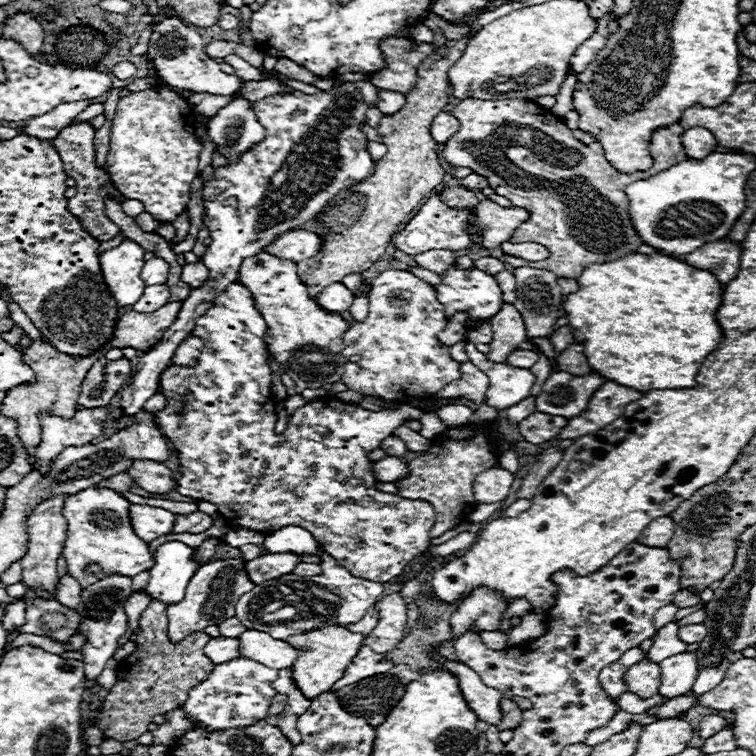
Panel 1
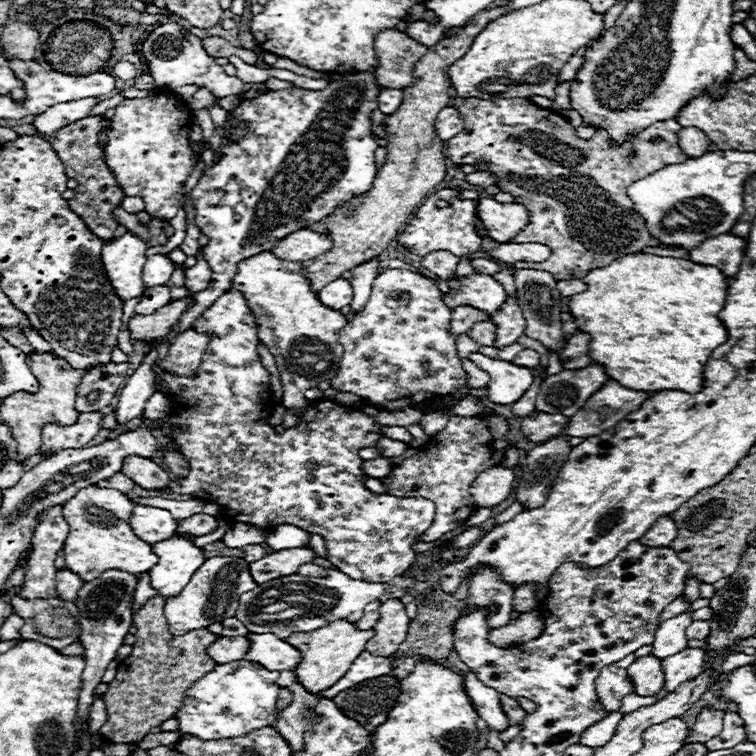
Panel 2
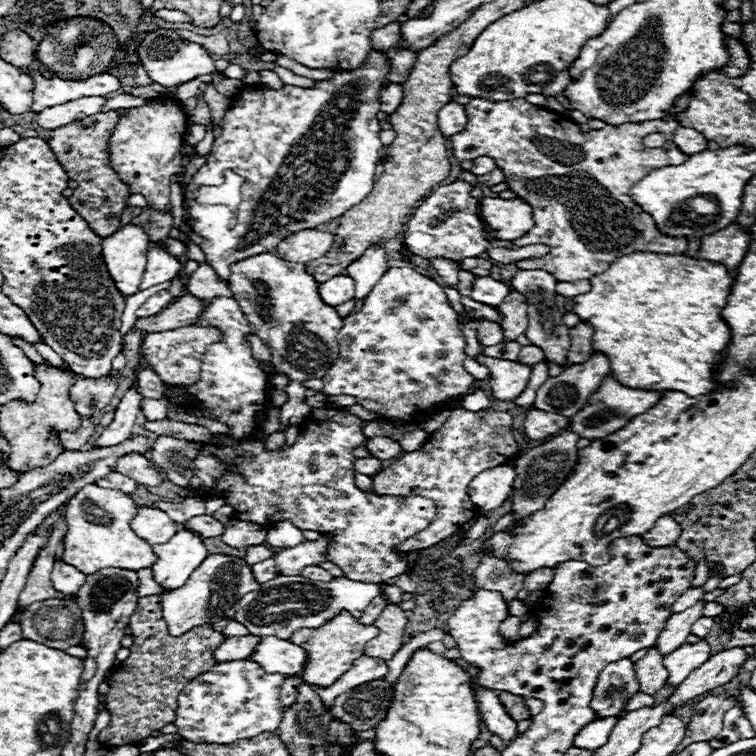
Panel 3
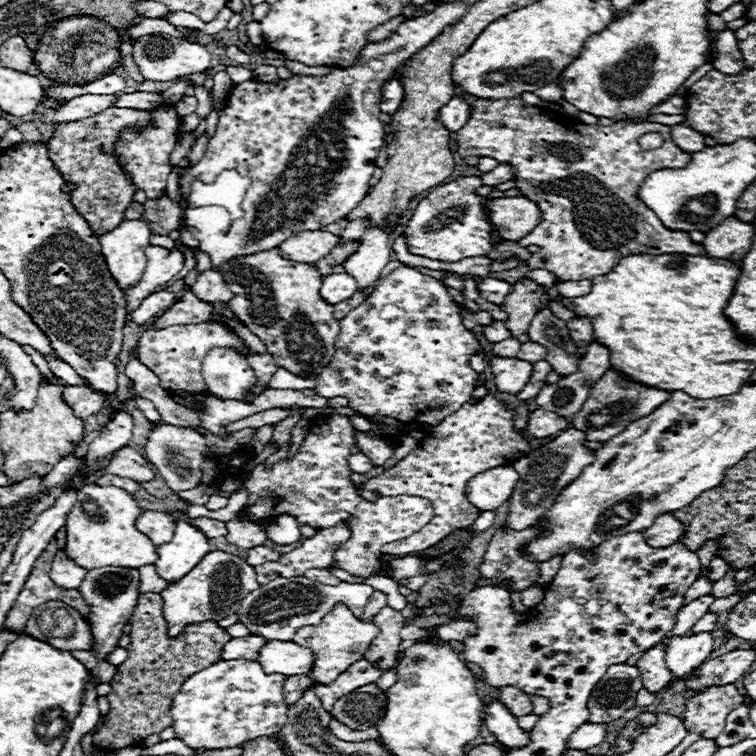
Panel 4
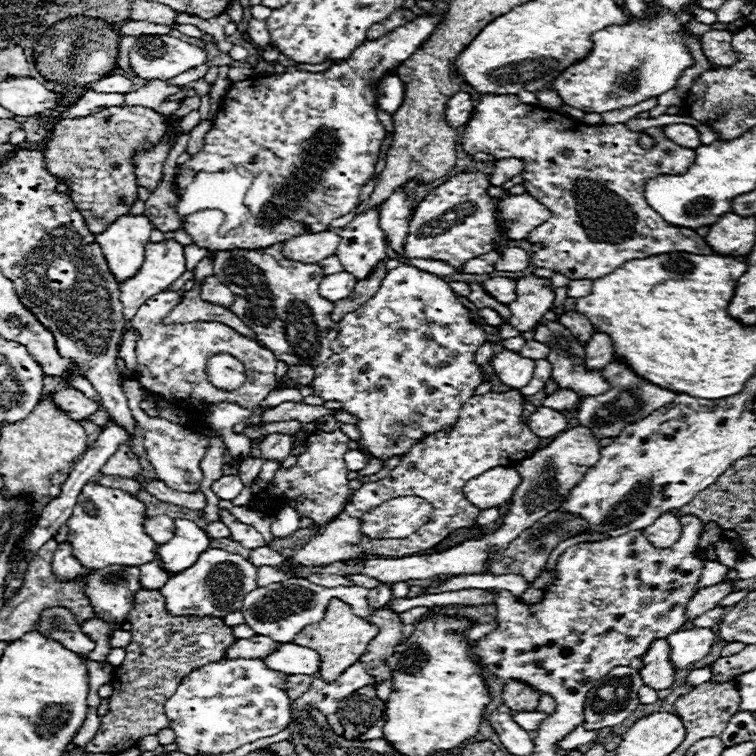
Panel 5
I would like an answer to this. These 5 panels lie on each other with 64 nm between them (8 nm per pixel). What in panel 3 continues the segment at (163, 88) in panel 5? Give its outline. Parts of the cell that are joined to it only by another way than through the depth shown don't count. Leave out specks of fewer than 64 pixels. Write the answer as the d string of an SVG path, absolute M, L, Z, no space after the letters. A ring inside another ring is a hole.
M114 94L106 100L104 104L104 110L102 112L108 112L108 110L118 110L118 108L132 108L132 106L140 106L144 104L146 98L134 98L130 94Z

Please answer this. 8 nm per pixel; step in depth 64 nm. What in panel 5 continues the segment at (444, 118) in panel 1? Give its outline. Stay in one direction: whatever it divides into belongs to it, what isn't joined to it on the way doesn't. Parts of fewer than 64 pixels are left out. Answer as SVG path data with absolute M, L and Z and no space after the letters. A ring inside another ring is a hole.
M458 92L456 96L450 98L446 106L446 118L448 122L468 122L468 118L472 116L472 110L474 110L474 104L470 94Z

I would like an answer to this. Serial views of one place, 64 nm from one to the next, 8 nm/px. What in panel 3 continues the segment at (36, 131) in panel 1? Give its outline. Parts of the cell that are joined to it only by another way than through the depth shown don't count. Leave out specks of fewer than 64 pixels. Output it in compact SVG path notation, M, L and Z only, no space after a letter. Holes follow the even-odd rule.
M88 96L88 98L60 104L60 106L50 106L48 110L42 110L40 114L36 114L36 124L44 130L56 130L70 122L76 122L78 118L100 112L104 102L106 102L106 98L102 98L102 96Z

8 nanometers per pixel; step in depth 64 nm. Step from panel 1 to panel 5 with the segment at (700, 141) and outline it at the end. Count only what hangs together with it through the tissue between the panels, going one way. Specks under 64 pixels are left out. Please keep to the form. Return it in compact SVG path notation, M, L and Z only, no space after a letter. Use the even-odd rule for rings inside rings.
M670 124L670 126L664 126L664 134L672 142L676 142L678 146L684 146L688 150L696 150L698 146L702 146L698 130L694 126L688 126L688 124Z

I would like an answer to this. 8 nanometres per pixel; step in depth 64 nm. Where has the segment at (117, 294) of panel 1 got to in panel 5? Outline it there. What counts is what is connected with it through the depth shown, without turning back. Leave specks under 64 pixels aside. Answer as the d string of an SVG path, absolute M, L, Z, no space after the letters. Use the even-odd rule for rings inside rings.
M122 216L104 234L96 234L104 258L116 280L128 280L144 264L144 246L150 240L152 224L146 216Z

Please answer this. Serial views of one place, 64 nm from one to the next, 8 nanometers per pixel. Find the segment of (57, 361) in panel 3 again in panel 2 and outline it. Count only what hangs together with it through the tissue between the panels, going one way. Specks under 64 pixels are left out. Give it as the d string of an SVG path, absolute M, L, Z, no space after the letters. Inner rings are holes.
M32 327L27 328L24 334L35 350L40 352L52 352L50 344L46 342Z

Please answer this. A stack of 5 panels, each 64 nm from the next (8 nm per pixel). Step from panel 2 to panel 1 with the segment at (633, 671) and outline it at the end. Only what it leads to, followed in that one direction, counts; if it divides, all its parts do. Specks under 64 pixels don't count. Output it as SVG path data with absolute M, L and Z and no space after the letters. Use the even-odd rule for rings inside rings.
M642 660L624 674L624 684L632 694L640 698L652 698L660 688L660 666Z

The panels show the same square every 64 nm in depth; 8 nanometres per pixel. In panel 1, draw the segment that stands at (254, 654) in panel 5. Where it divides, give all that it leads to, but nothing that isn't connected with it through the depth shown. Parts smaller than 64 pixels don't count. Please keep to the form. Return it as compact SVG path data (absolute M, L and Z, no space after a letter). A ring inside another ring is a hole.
M210 638L208 644L204 646L204 654L210 658L212 664L220 664L220 662L228 662L232 658L240 656L238 650L238 638Z

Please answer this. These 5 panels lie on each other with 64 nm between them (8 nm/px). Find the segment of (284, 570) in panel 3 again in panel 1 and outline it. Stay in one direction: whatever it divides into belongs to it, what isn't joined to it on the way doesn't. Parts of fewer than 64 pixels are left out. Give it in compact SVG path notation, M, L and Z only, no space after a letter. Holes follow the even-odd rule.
M284 552L284 554L262 554L252 562L246 562L244 570L254 584L262 584L264 580L274 580L284 574L290 574L296 564L300 562L298 554Z

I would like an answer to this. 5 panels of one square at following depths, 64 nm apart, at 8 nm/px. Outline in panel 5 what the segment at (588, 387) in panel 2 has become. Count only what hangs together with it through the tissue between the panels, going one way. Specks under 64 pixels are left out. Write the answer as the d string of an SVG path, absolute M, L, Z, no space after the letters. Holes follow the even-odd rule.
M594 332L586 344L584 364L588 366L588 370L604 370L604 366L612 362L612 358L614 358L614 350L610 338L602 332ZM556 388L552 394L542 398L544 406L552 406L552 410L560 410L564 414L578 410L580 402L582 398L574 390L568 390L568 388Z

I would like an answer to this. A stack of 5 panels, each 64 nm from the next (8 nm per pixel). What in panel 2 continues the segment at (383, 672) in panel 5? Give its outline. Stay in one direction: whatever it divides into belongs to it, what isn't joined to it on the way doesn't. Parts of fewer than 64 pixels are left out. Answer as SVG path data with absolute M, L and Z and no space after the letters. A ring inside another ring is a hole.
M388 598L380 604L380 620L376 622L374 638L368 640L366 650L378 656L392 656L404 642L408 632L408 616L398 598Z

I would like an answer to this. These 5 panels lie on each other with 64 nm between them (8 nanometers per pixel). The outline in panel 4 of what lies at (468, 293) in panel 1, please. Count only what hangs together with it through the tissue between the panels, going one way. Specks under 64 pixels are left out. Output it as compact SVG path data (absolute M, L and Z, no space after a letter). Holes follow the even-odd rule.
M484 278L478 282L478 290L480 296L484 296L484 300L496 302L500 306L506 300L506 296L512 292L512 284L498 278Z

